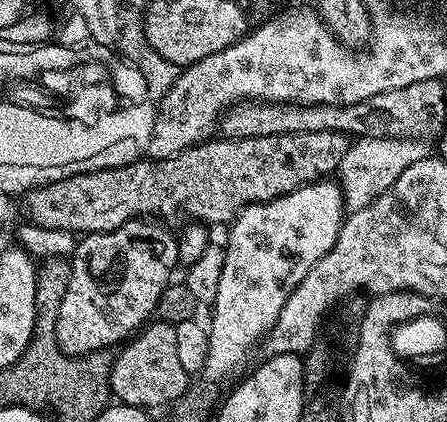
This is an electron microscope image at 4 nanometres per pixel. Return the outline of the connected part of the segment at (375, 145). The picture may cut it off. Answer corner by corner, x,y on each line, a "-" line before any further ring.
358,138
351,143
349,150
344,154
336,173
337,179
342,186
342,198
350,212
364,210
362,204
370,205
380,194
387,192
412,166
412,162
420,162
427,155
425,143
411,139
365,139

